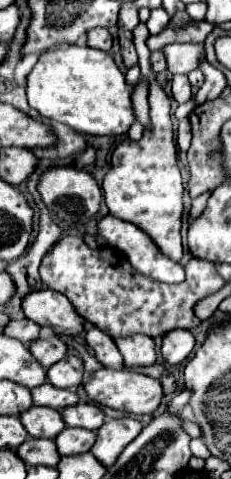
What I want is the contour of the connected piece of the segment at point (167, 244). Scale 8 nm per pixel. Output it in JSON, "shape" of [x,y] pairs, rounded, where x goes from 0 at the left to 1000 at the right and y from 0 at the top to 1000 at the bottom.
{"shape":[[[606,46],[580,63],[580,92],[606,121],[615,159],[641,171],[641,209],[649,209],[649,246],[658,246],[658,271],[623,271],[623,284],[597,296],[537,292],[502,305],[476,334],[476,355],[450,367],[450,422],[485,451],[519,459],[554,459],[615,476],[632,489],[658,493],[658,501],[693,514],[693,522],[779,547],[788,539],[788,505],[779,505],[779,480],[788,480],[788,367],[771,351],[771,326],[762,326],[762,301],[745,280],[745,255],[736,255],[736,205],[710,192],[710,184],[684,175],[675,154],[649,134],[649,104],[632,96],[641,58]]]}

